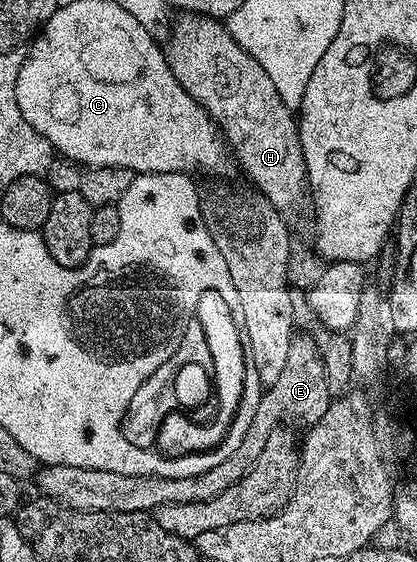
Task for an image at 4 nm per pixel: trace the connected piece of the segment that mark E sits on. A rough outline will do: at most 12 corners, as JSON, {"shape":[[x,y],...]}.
{"shape":[[291,335],[241,448],[201,476],[43,466],[38,493],[77,512],[213,500],[253,468],[269,432],[314,426],[333,387],[318,341]]}

